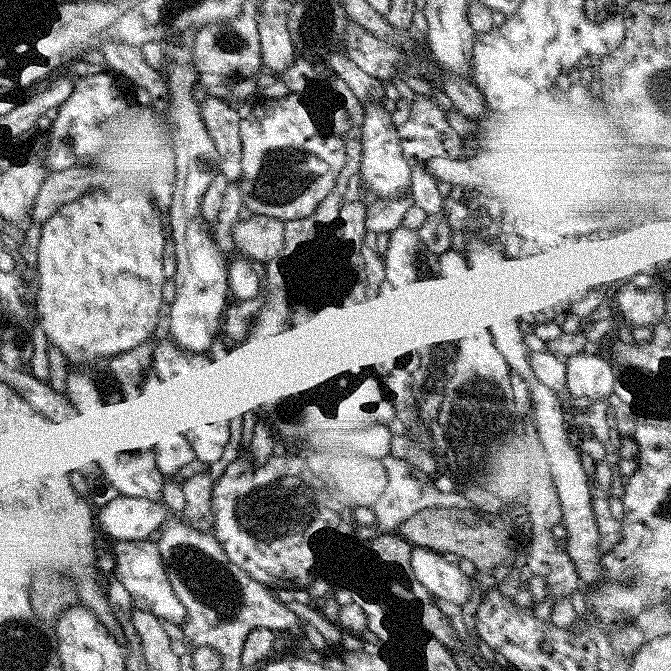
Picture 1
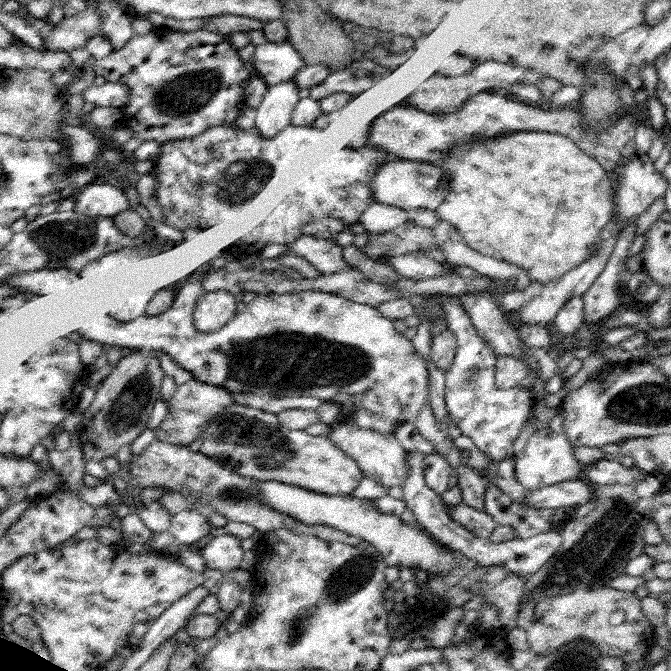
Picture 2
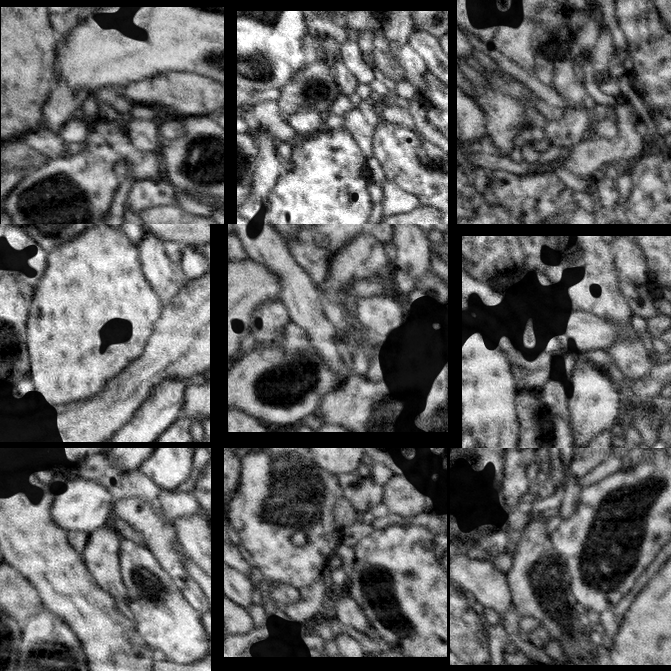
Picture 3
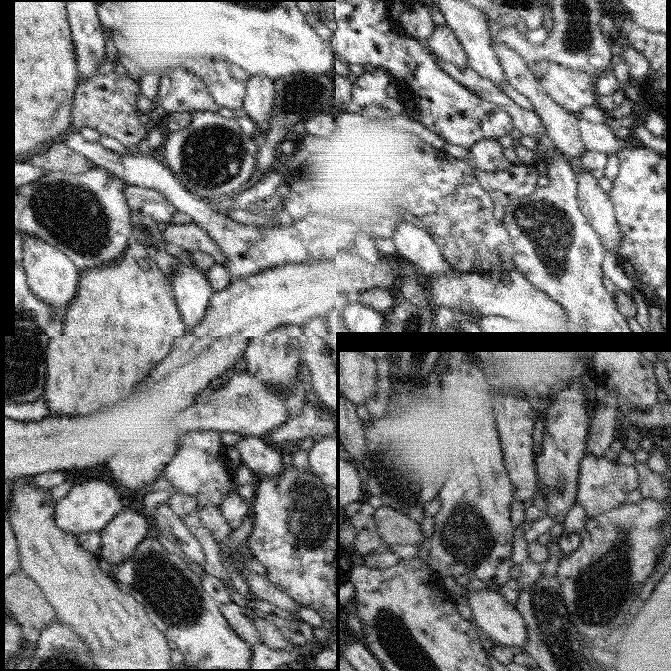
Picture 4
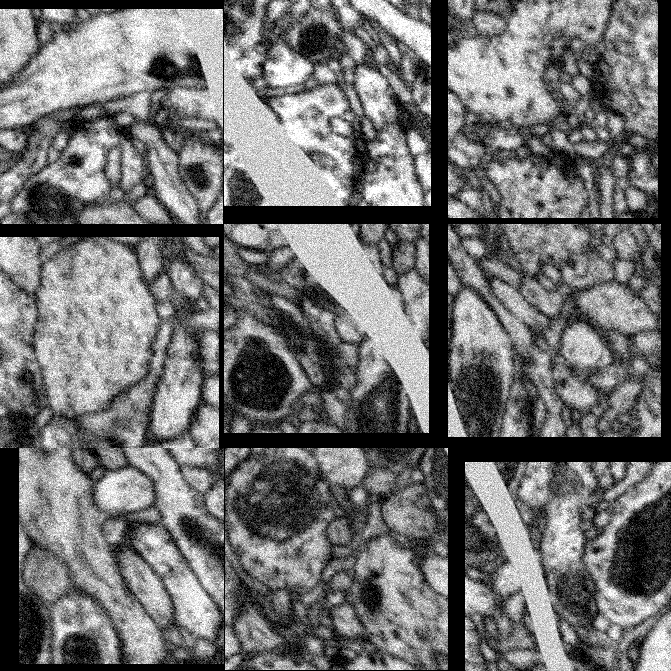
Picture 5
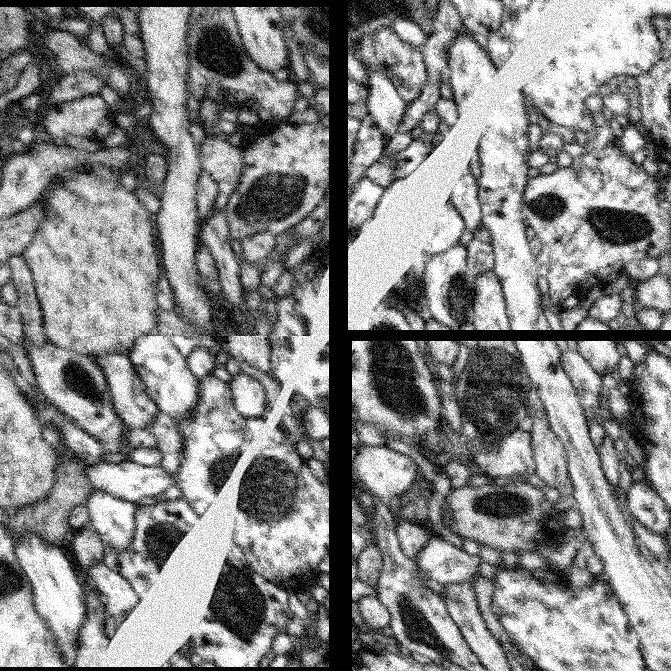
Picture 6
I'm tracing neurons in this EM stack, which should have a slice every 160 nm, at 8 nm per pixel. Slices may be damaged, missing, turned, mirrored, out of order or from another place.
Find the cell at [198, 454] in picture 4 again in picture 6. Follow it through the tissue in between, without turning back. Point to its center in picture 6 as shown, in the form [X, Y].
[138, 409]

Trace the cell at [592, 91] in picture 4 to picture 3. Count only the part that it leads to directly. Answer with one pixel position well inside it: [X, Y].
[567, 85]

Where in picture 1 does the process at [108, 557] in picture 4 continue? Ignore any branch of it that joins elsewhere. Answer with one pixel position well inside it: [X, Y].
[162, 661]

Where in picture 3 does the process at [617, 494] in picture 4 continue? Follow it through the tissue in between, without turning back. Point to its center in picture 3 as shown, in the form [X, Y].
[590, 453]

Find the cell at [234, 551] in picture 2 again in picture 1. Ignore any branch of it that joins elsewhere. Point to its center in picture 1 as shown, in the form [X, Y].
[589, 379]

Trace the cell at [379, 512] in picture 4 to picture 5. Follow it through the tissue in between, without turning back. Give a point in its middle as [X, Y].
[409, 512]

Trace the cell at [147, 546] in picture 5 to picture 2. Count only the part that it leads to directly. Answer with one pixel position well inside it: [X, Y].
[275, 63]

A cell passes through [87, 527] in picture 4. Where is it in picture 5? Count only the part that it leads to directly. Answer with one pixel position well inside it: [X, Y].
[127, 491]

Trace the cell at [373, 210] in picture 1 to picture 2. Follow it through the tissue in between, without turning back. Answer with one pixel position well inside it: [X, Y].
[524, 557]

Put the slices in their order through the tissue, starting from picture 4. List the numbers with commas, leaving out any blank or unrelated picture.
4, 3, 5, 1, 6, 2

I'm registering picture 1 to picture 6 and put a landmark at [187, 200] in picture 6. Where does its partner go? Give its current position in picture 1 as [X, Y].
[202, 180]

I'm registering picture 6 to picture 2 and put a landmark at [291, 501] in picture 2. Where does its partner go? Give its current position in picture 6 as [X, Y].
[524, 301]

